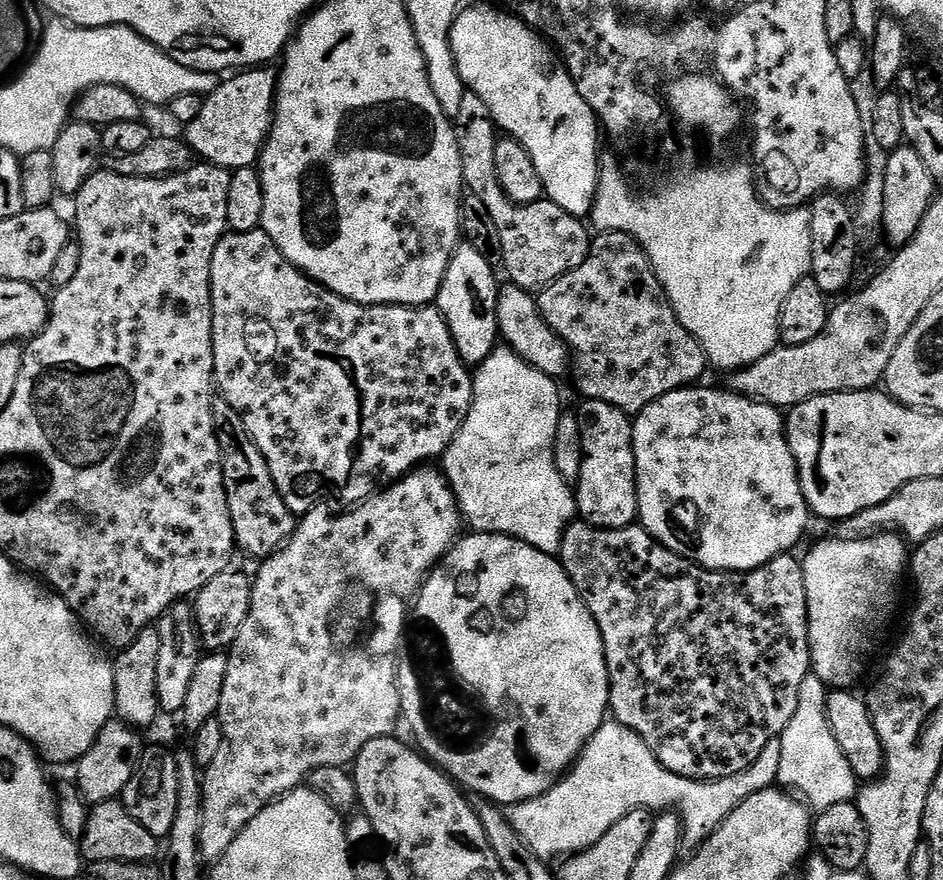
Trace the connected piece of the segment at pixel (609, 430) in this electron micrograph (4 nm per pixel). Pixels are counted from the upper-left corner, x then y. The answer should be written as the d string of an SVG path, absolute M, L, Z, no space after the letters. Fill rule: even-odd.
M584 400L578 410L582 442L581 476L574 484L576 511L583 523L595 528L630 528L637 523L636 459L629 413L601 400Z

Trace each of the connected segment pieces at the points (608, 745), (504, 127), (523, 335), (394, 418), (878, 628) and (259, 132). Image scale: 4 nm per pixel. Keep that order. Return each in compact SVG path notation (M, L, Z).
M605 722L588 739L588 745L580 752L576 763L572 765L567 774L560 777L560 781L554 787L538 798L511 805L507 818L517 834L523 838L524 844L530 846L530 850L534 850L539 856L545 858L551 858L551 856L567 858L575 856L577 852L584 851L587 845L598 842L598 838L602 838L602 834L606 834L606 830L610 830L610 826L614 826L614 822L618 822L626 814L641 810L675 809L683 822L685 845L696 848L703 844L709 834L746 798L751 794L771 788L777 783L781 752L781 740L776 737L767 744L758 759L741 774L713 781L686 779L666 770L666 766L662 766L662 762L658 762L658 758L650 750L650 746L646 746L646 742L637 732L615 722Z
M476 4L473 8L468 6L461 10L456 15L456 21L450 34L450 42L452 44L456 69L462 78L465 89L478 94L478 98L482 98L482 102L486 102L487 108L490 109L492 121L496 123L497 129L505 137L516 140L526 150L526 154L530 154L530 159L534 161L534 170L538 170L538 178L542 178L545 197L552 200L558 206L562 206L562 210L566 210L566 214L581 218L587 217L594 206L596 191L600 185L600 169L602 167L602 159L600 160L600 136L602 137L602 129L596 116L590 110L590 106L586 106L586 98L582 98L582 94L578 94L578 86L574 86L568 69L564 67L563 60L558 58L552 45L539 32L535 32L529 24L524 24L517 16L513 16L511 12L503 7L497 6L495 8L492 4Z
M511 282L505 285L500 288L500 297L496 303L500 340L511 348L518 358L522 358L538 371L545 372L547 376L561 378L560 376L566 375L567 372L569 375L570 349L542 318L537 297Z
M258 227L252 232L238 233L229 231L218 242L218 246L214 250L214 262L210 262L210 294L212 295L212 345L214 346L214 366L212 374L214 377L215 387L218 389L219 395L230 406L230 410L234 410L234 414L238 414L238 418L242 418L242 426L246 426L246 434L250 434L250 438L254 442L254 446L258 446L258 450L262 454L262 458L266 458L266 462L270 466L270 474L274 478L274 482L278 486L278 490L282 494L282 498L286 502L286 506L297 517L303 518L309 512L317 511L321 507L320 504L325 500L328 504L344 504L340 506L355 506L363 504L369 496L376 495L377 491L385 486L395 484L397 480L404 479L410 472L415 472L417 468L427 465L435 458L443 457L448 448L454 442L454 438L458 434L460 427L466 422L468 411L472 405L472 378L473 373L470 371L469 365L465 364L464 359L458 354L458 350L452 341L450 330L446 326L446 322L442 318L439 308L435 306L421 306L419 308L407 308L401 304L355 304L346 298L342 298L338 294L334 294L329 288L323 288L317 280L311 280L306 273L295 268L287 258L278 250L278 246L270 238L270 234L266 234L263 227Z
M881 530L875 534L864 534L861 535L859 538L848 538L852 540L820 540L817 542L816 545L813 546L812 549L808 552L808 557L803 557L802 563L804 566L804 577L806 578L806 592L808 598L808 633L810 634L810 650L812 651L812 672L814 675L817 676L818 679L821 680L829 689L832 690L852 690L855 689L857 686L856 683L860 680L860 671L864 668L864 656L868 656L872 652L872 643L875 642L876 639L879 638L880 635L884 632L884 627L887 626L888 623L892 620L892 615L896 612L896 599L900 596L900 579L903 576L906 576L906 569L909 567L910 564L910 548L909 545L906 543L903 536L897 534L895 531L892 530Z
M257 66L251 70L241 71L233 80L217 83L216 89L203 97L204 105L198 113L198 118L190 122L182 133L182 139L201 161L213 164L219 168L235 170L251 168L260 159L264 143L272 133L272 118L276 107L276 86L278 72L272 66Z

